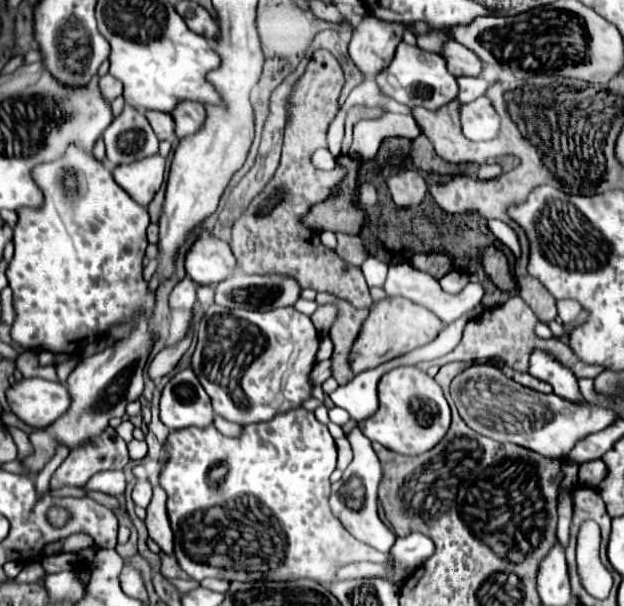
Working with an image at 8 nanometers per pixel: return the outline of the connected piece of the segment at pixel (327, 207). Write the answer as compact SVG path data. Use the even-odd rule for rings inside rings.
M347 155L337 157L337 165L347 169L341 187L333 191L327 201L321 201L311 207L311 211L301 219L307 227L315 231L333 231L333 233L351 233L357 235L363 225L363 211L355 205L355 189L357 189L357 169L359 161Z

